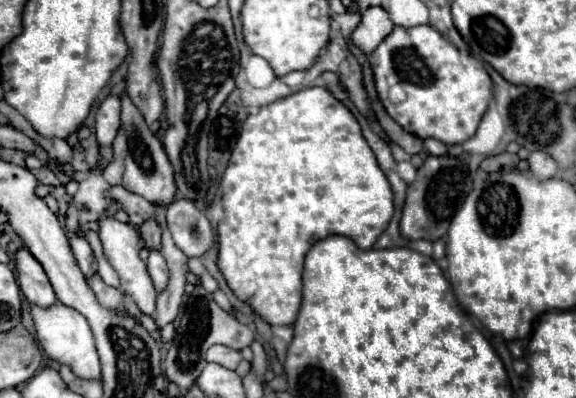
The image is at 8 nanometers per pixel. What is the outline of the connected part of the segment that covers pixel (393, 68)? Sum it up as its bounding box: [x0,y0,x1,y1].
[370,26,494,146]

